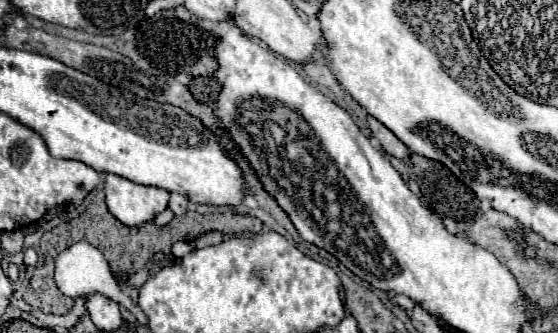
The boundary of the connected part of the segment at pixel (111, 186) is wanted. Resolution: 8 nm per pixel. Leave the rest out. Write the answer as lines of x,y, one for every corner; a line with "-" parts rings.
106,174
106,204
112,216
126,226
140,226
154,220
168,206
168,192
156,186
142,186
116,174

